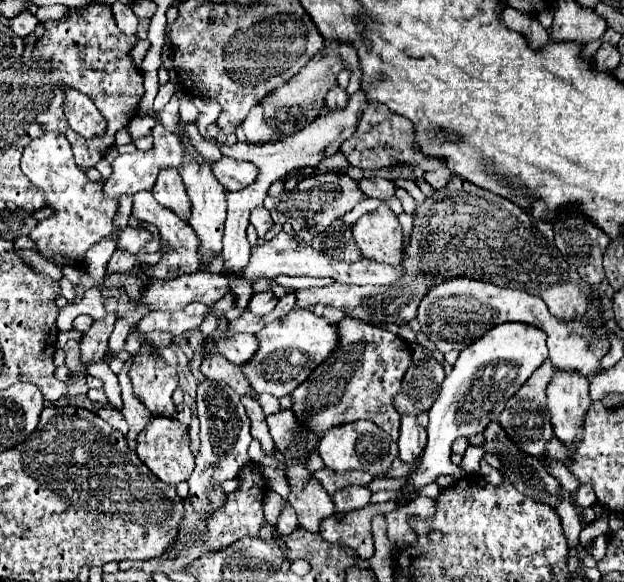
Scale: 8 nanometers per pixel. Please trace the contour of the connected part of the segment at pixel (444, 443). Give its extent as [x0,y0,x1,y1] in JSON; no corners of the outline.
[394,322,548,508]

